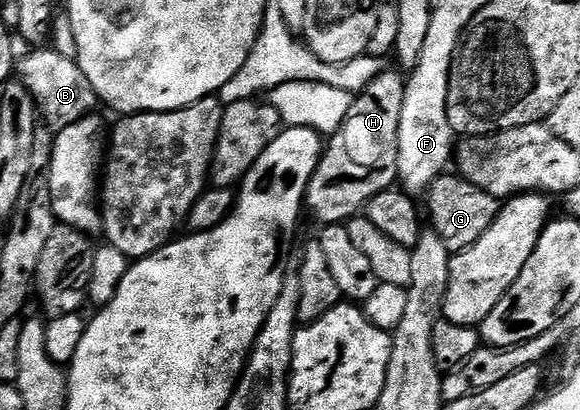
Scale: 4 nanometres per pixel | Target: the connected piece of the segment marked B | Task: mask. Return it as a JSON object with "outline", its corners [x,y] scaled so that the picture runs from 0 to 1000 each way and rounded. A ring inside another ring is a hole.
{"outline":[[[60,115],[29,149],[29,188],[50,212],[62,256],[67,259],[72,302],[100,320],[166,273],[167,239],[153,193],[140,173],[134,149],[112,144],[91,115]]]}

